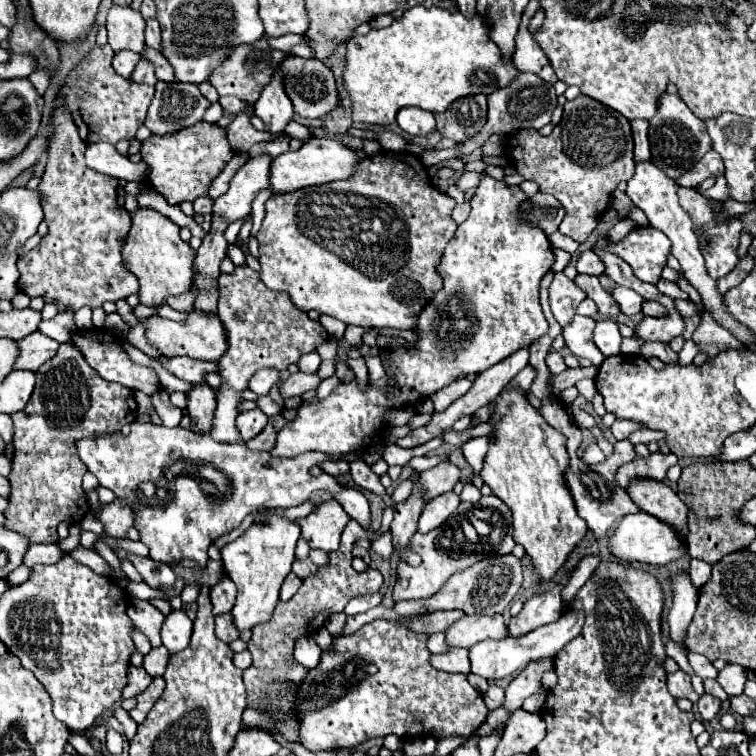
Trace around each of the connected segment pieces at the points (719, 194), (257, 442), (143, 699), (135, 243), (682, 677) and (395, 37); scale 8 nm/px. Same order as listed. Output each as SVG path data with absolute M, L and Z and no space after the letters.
M724 175L717 176L715 186L713 186L713 188L709 188L709 190L699 190L699 192L701 192L701 196L707 196L707 198L713 198L713 200L719 200L719 202L729 200Z
M269 422L269 424L263 428L263 432L261 432L261 434L257 434L253 440L249 440L249 442L247 442L247 446L249 446L249 448L253 448L255 452L259 452L259 450L269 452L269 450L273 450L273 448L275 448L275 440L277 440L277 432L275 432L273 424Z
M155 676L153 682L151 682L141 694L135 696L135 698L137 698L137 706L129 712L129 716L131 716L137 724L149 714L149 710L153 708L153 704L159 700L163 688L165 688L165 680L163 680L161 676Z
M137 208L131 214L131 230L123 242L123 266L139 278L139 300L157 308L165 296L183 294L193 282L195 250L179 238L179 226L153 208Z
M683 670L667 676L667 688L669 688L669 694L673 698L677 698L677 700L679 698L687 698L691 702L697 702L699 700L699 696L695 694L695 690L691 686L691 678Z
M409 8L387 28L371 28L365 36L353 36L347 42L343 88L351 98L353 122L389 126L396 120L396 114L405 106L417 106L429 112L443 112L451 102L461 96L489 94L495 88L507 86L519 72L511 60L499 56L499 48L487 36L487 24L481 16L467 20L461 12L447 12L443 8Z

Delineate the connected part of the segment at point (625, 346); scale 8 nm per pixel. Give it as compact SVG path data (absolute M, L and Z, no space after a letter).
M623 338L621 343L621 353L627 354L629 356L634 356L635 354L639 354L639 350L641 346L644 344L641 338Z

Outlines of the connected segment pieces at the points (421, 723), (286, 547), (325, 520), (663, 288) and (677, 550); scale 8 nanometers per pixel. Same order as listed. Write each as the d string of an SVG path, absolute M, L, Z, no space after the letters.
M373 620L369 624L365 624L363 628L359 628L355 634L351 636L337 636L333 640L333 646L331 650L321 650L321 662L317 668L311 668L307 672L307 676L303 678L299 690L297 690L297 700L295 700L295 706L293 706L293 712L295 712L295 718L299 720L299 744L305 746L307 750L311 752L321 752L321 750L339 750L339 748L355 748L359 746L361 742L369 740L369 738L375 738L375 736L389 736L389 734L395 734L399 738L409 738L409 736L425 736L425 734L433 734L433 732L441 732L441 738L447 738L447 736L453 736L453 734L459 734L459 736L471 736L471 732L475 732L475 728L479 728L479 724L483 724L485 716L487 716L487 706L485 706L485 700L483 700L483 694L479 690L475 690L469 682L467 682L467 676L465 674L449 674L449 672L441 672L441 670L435 670L429 662L429 656L431 652L427 652L427 646L425 646L425 640L427 640L427 634L415 634L407 628L407 624L393 624L393 622L385 622L385 620Z
M281 516L265 518L267 524L253 524L243 536L221 548L225 570L237 586L237 602L231 610L231 616L235 628L239 630L239 638L245 642L251 638L251 628L267 622L279 604L279 588L285 576L291 572L291 564L295 560L293 552L299 540L299 526L295 522Z
M327 500L307 518L297 518L295 522L301 526L301 536L307 540L311 550L319 548L325 552L335 552L335 548L339 548L341 532L349 520L351 518L337 500Z
M661 278L656 284L657 289L671 298L689 299L689 295L682 291L675 283Z
M637 512L637 514L625 516L619 522L617 530L609 538L609 550L617 560L627 562L627 564L641 562L641 564L663 566L663 564L669 564L671 560L681 558L687 548L685 548L685 542L679 540L677 532L673 528L669 528L669 524L663 524L661 520L649 516L647 512Z

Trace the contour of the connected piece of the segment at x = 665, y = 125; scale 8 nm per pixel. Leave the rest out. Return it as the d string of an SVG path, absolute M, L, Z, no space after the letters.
M669 92L661 94L657 114L649 120L649 144L651 144L651 162L671 178L691 170L701 160L701 156L705 156L711 150L711 138L707 134L705 122L697 118L677 94Z

